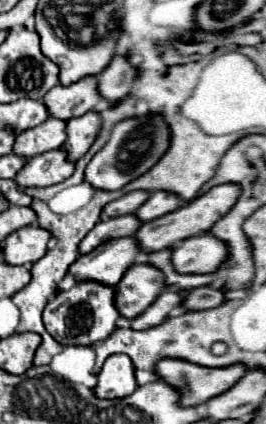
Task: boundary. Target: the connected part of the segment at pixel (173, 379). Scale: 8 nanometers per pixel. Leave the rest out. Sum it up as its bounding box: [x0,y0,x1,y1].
[155,358,247,406]

